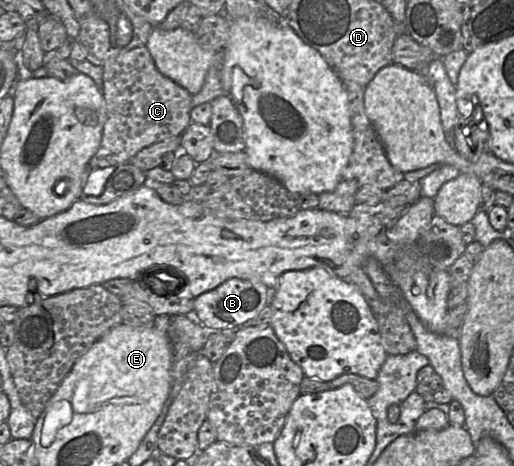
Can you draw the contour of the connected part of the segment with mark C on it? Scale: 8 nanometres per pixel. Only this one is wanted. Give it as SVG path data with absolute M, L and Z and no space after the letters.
M146 46L135 47L103 66L102 95L107 119L100 147L88 163L87 179L92 170L117 167L154 143L181 136L191 124L192 95L159 72Z

